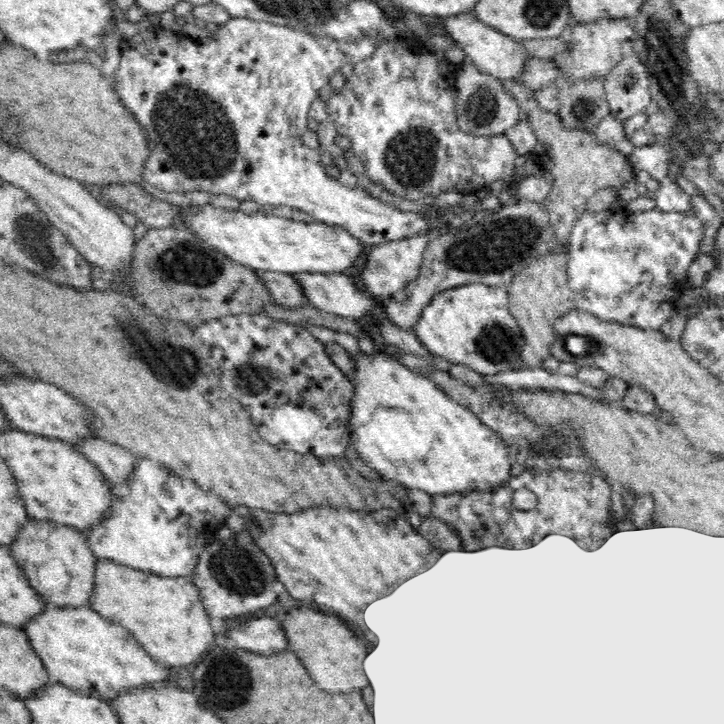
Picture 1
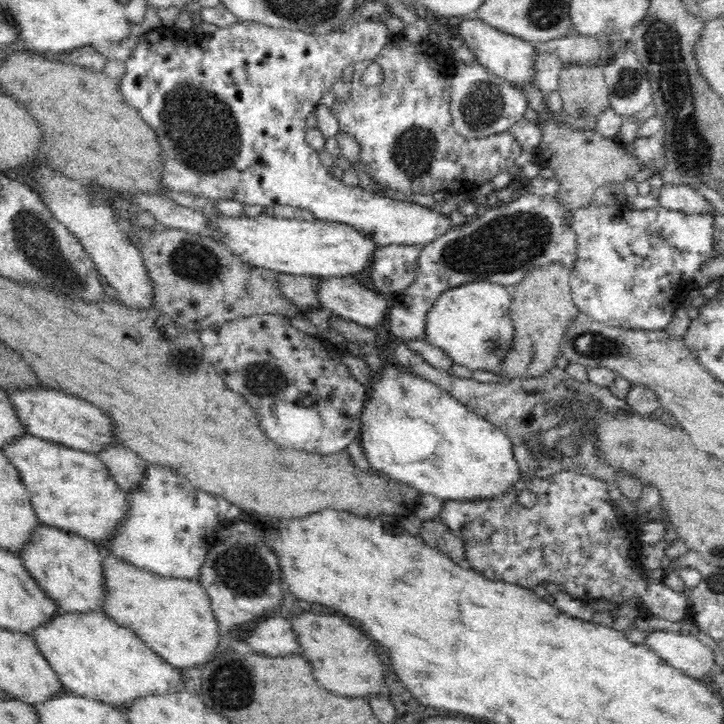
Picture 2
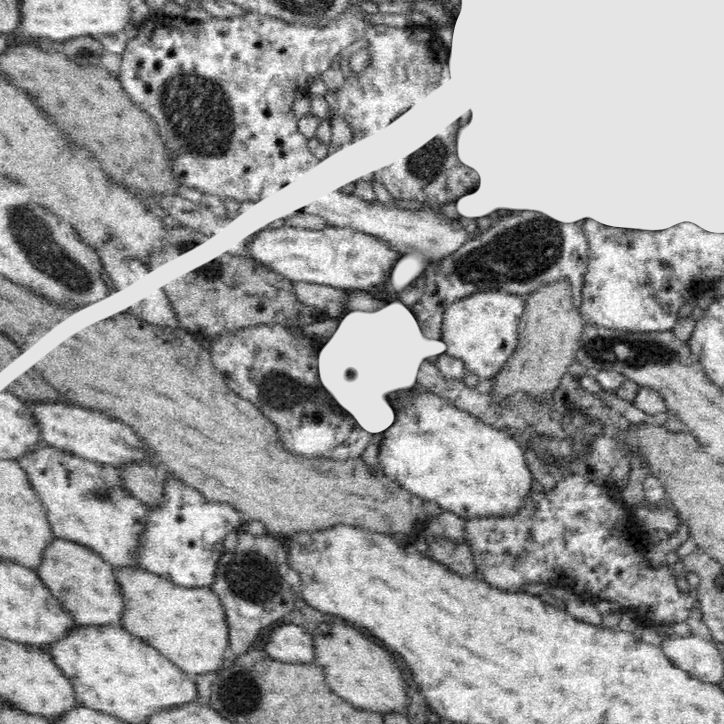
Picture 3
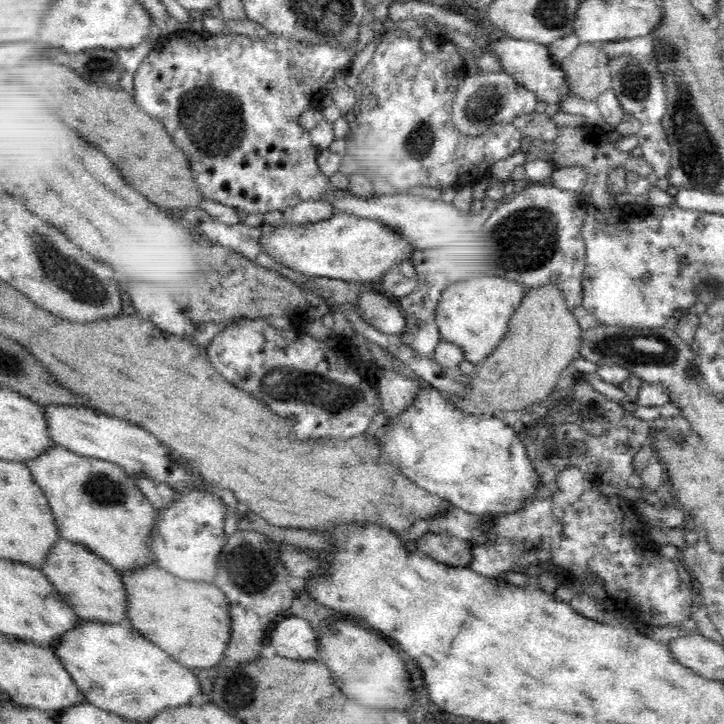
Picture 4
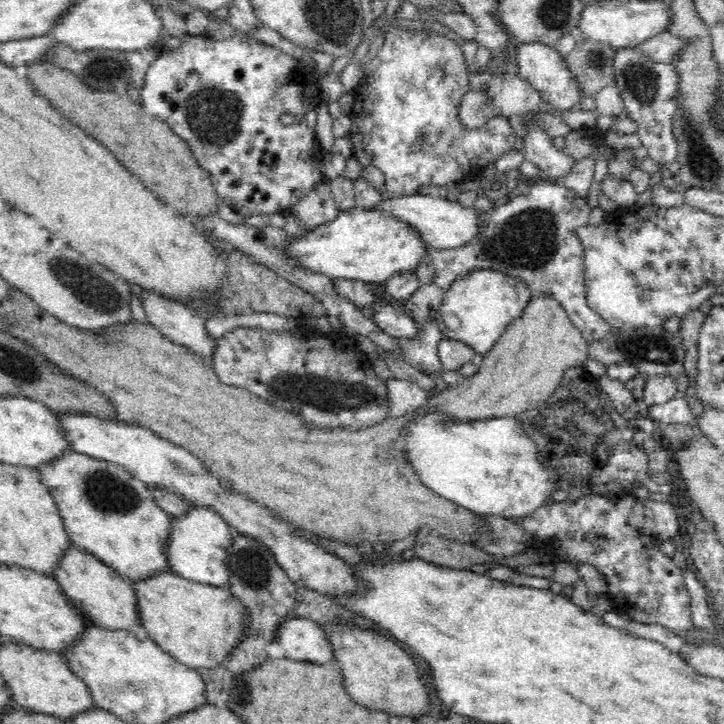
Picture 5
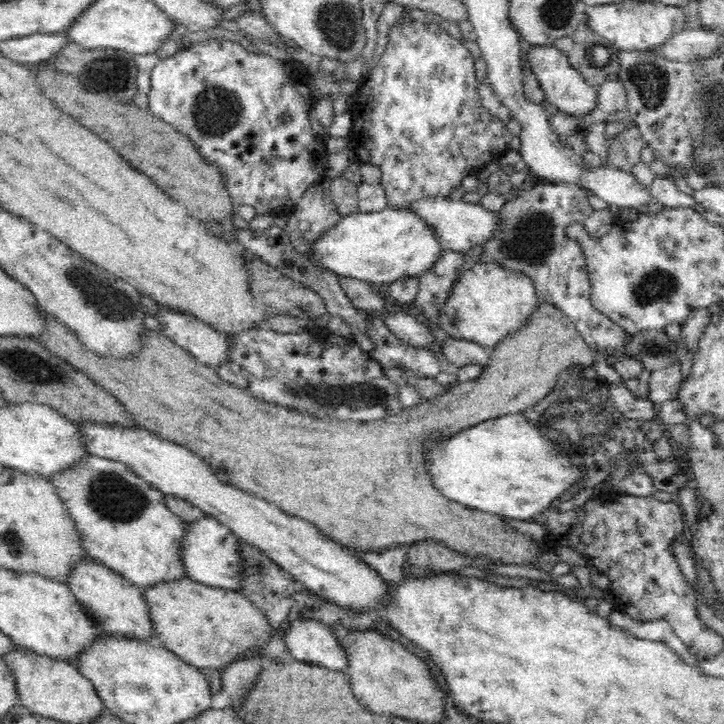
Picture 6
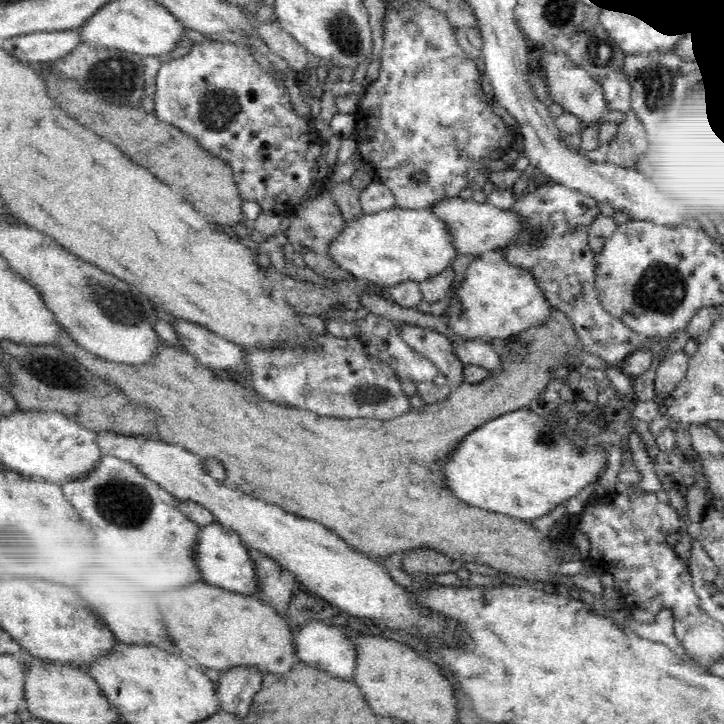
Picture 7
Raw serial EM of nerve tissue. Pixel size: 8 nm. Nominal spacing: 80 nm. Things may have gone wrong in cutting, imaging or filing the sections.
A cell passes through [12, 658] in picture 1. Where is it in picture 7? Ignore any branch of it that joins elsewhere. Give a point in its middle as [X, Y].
[70, 696]

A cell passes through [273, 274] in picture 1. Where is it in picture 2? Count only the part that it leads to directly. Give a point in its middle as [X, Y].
[306, 291]

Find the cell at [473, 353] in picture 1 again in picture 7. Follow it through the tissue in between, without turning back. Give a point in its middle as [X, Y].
[497, 300]

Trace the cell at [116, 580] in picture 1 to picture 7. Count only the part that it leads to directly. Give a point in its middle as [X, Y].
[222, 630]

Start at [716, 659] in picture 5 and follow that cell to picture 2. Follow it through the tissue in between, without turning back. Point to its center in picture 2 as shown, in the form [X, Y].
[687, 653]

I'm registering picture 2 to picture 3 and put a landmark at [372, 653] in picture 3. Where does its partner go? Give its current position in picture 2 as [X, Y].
[365, 644]

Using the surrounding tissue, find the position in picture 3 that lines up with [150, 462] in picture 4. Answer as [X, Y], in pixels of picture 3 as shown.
[155, 469]

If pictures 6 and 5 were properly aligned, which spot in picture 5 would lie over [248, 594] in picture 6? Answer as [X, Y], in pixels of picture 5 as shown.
[248, 594]

